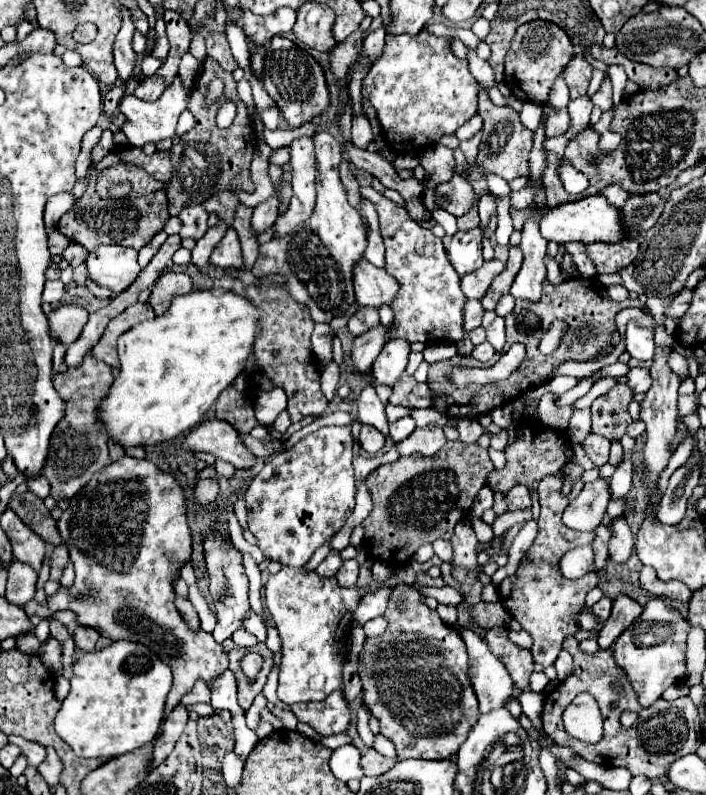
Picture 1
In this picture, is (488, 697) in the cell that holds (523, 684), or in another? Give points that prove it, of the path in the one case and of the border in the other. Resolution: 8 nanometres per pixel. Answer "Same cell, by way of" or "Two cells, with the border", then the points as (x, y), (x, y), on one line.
Two cells, with the border (482, 635), (489, 650), (503, 662), (507, 672), (511, 675), (516, 694)

